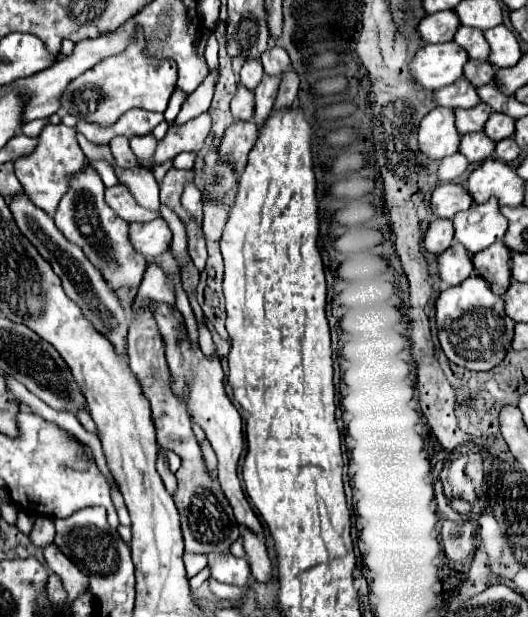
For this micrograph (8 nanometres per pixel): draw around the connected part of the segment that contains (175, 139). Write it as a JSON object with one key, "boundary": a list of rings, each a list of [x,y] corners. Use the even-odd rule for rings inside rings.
{"boundary":[[[203,112],[185,124],[169,126],[169,132],[159,142],[153,160],[145,166],[153,168],[155,164],[161,164],[169,158],[175,158],[179,152],[185,152],[185,150],[187,152],[199,152],[203,148],[209,132],[211,132],[211,114],[209,112]]]}

